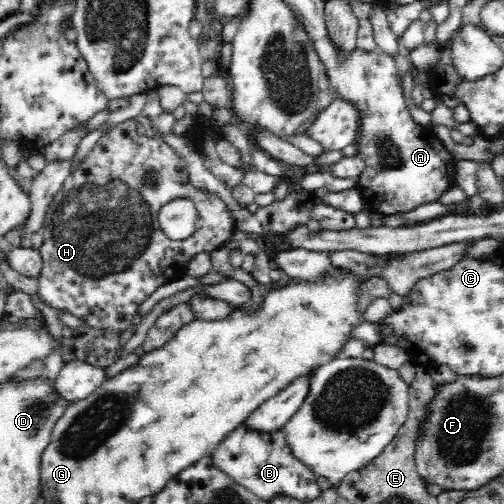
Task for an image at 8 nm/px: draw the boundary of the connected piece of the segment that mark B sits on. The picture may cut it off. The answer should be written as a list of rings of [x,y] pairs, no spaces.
[[[243,423],[212,452],[214,465],[257,498],[264,502],[274,502],[278,498],[294,498],[307,503],[316,500],[322,492],[318,486],[318,476],[302,463],[290,449],[289,432],[284,428],[276,431],[258,431]]]

